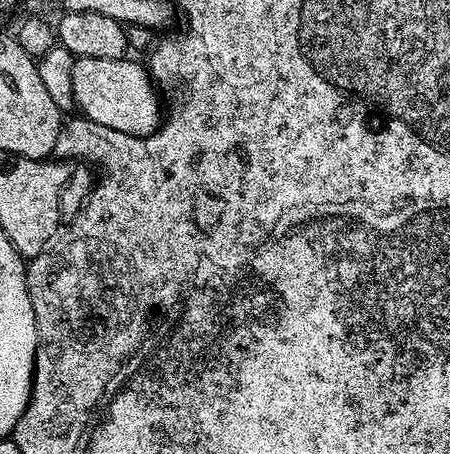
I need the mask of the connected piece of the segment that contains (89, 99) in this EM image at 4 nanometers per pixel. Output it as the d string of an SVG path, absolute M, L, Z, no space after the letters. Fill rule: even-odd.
M130 57L75 58L72 65L72 93L75 108L85 118L96 121L96 125L116 129L116 133L151 135L158 130L164 119L164 107L149 70L143 64L141 67L140 64L133 63Z

